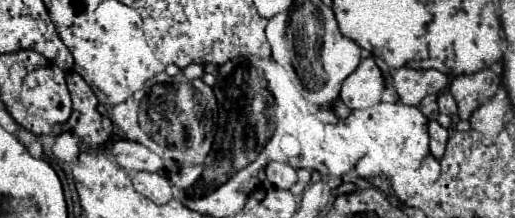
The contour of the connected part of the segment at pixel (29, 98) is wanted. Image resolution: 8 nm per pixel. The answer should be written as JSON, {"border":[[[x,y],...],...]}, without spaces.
{"border":[[[46,64],[32,70],[24,80],[22,102],[30,114],[42,116],[50,124],[66,122],[72,112],[66,72],[56,64]]]}

